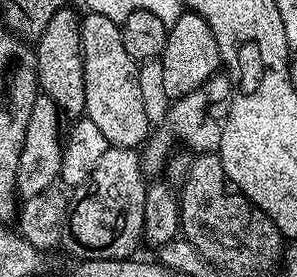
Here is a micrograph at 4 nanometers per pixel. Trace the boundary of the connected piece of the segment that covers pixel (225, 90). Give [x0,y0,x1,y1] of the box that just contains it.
[141,72,231,175]

